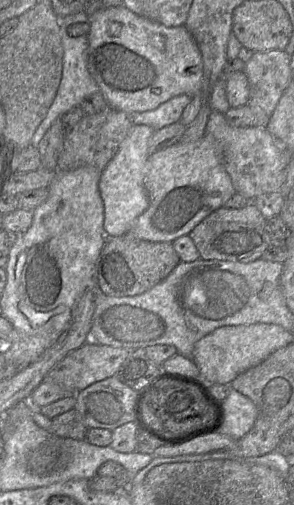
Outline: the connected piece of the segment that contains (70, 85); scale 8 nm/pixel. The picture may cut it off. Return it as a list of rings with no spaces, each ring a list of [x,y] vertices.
[[[72,24],[61,25],[61,38],[62,45],[64,48],[62,78],[56,93],[56,97],[52,105],[50,106],[46,117],[40,123],[31,139],[31,145],[34,147],[38,147],[45,133],[58,117],[61,119],[62,114],[66,113],[67,111],[69,111],[74,107],[78,107],[86,96],[98,93],[100,91],[99,86],[97,85],[96,81],[94,80],[94,78],[92,77],[92,75],[88,70],[87,65],[87,53],[89,47],[88,36],[83,35],[73,37],[69,35],[68,27],[70,25]]]

